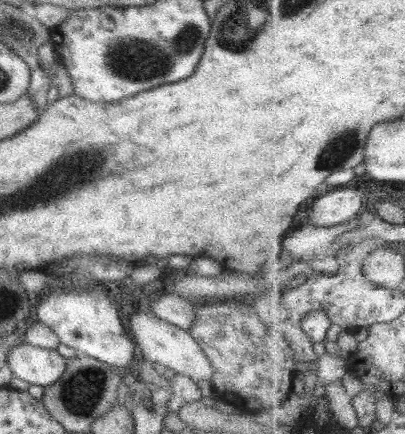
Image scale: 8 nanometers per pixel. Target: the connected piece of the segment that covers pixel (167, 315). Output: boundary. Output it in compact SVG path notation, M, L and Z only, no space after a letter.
M164 294L150 302L148 311L156 318L187 330L193 319L193 305L175 294Z

